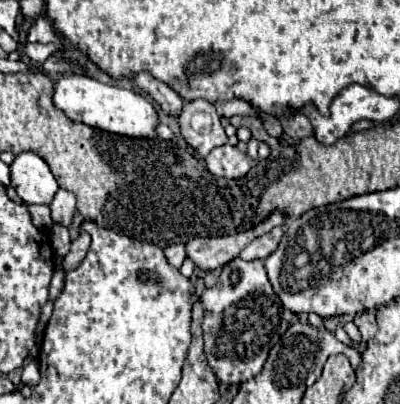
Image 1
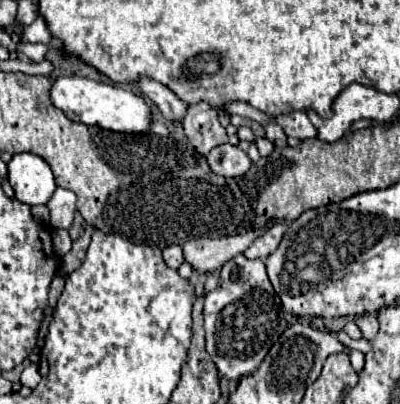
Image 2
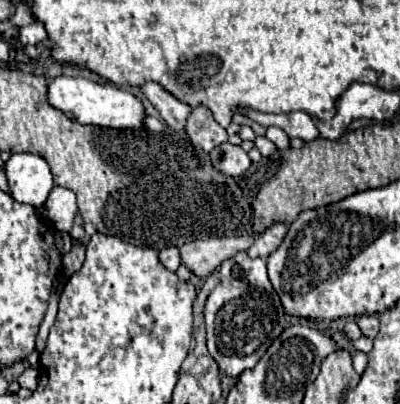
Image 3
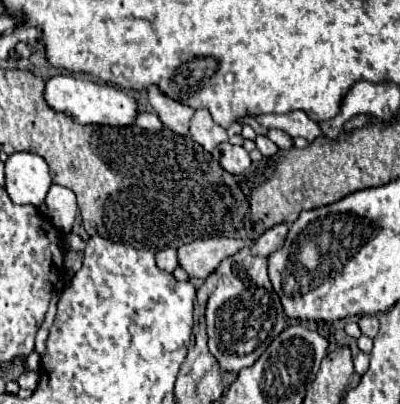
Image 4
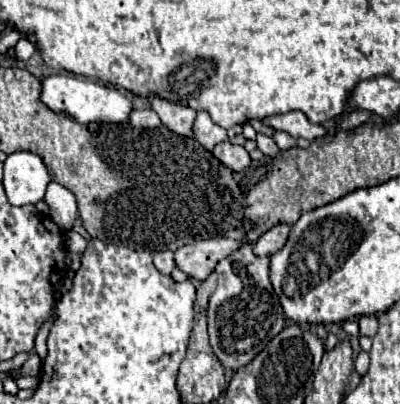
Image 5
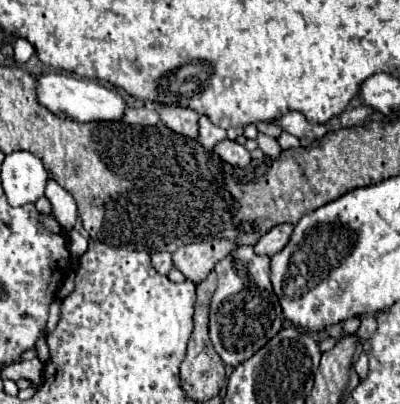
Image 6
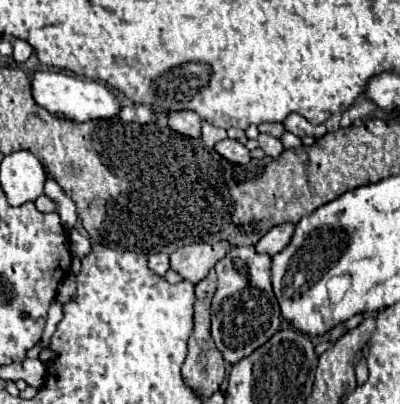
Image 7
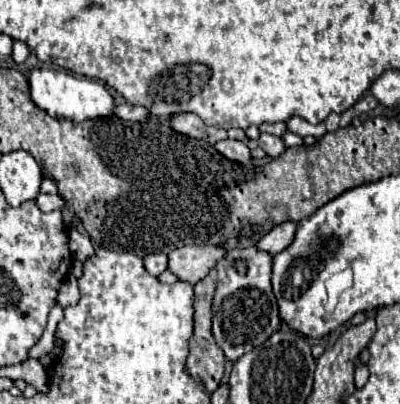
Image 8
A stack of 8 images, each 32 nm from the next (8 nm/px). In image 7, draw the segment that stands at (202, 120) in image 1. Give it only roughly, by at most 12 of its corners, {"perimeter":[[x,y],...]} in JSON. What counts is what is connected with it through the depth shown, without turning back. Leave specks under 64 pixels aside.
{"perimeter":[[202,120],[202,136],[206,148],[226,138],[224,128],[216,128]]}

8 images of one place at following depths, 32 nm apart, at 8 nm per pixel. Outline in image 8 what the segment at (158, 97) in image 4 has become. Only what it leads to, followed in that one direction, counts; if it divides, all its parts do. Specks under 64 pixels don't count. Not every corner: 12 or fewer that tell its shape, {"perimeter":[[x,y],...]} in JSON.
{"perimeter":[[192,112],[172,116],[180,134],[204,140],[204,122]]}

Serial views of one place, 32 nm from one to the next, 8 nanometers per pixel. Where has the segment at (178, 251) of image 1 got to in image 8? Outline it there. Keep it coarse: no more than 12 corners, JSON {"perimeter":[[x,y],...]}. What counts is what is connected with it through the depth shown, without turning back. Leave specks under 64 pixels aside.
{"perimeter":[[166,254],[146,256],[144,266],[158,276],[168,268]]}

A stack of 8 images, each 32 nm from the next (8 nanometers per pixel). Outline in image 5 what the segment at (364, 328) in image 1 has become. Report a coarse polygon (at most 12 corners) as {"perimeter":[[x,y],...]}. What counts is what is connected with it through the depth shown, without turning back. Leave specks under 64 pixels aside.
{"perimeter":[[363,315],[360,335],[372,338],[378,330],[375,315]]}

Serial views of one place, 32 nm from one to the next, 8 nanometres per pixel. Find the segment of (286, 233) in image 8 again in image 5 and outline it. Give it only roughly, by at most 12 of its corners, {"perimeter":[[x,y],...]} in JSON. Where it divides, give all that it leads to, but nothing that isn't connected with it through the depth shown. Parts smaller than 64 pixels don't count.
{"perimeter":[[276,224],[252,246],[256,256],[270,256],[286,244],[290,226]]}

